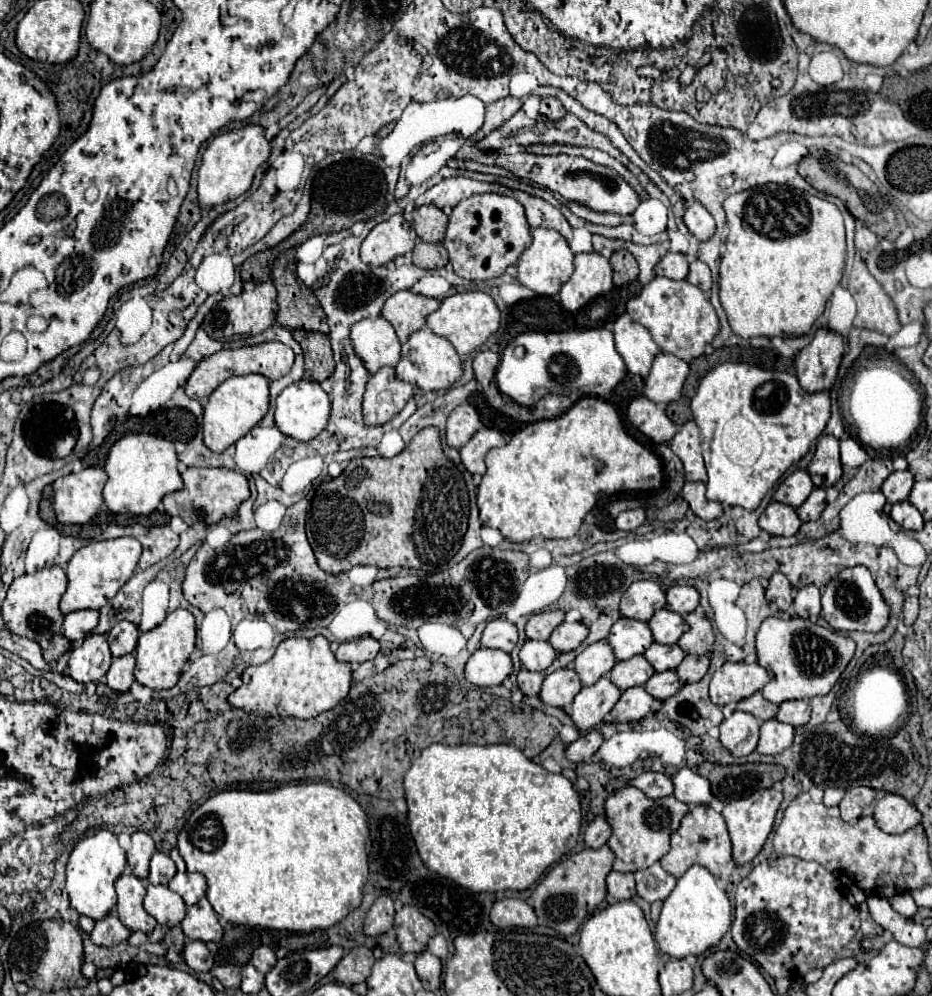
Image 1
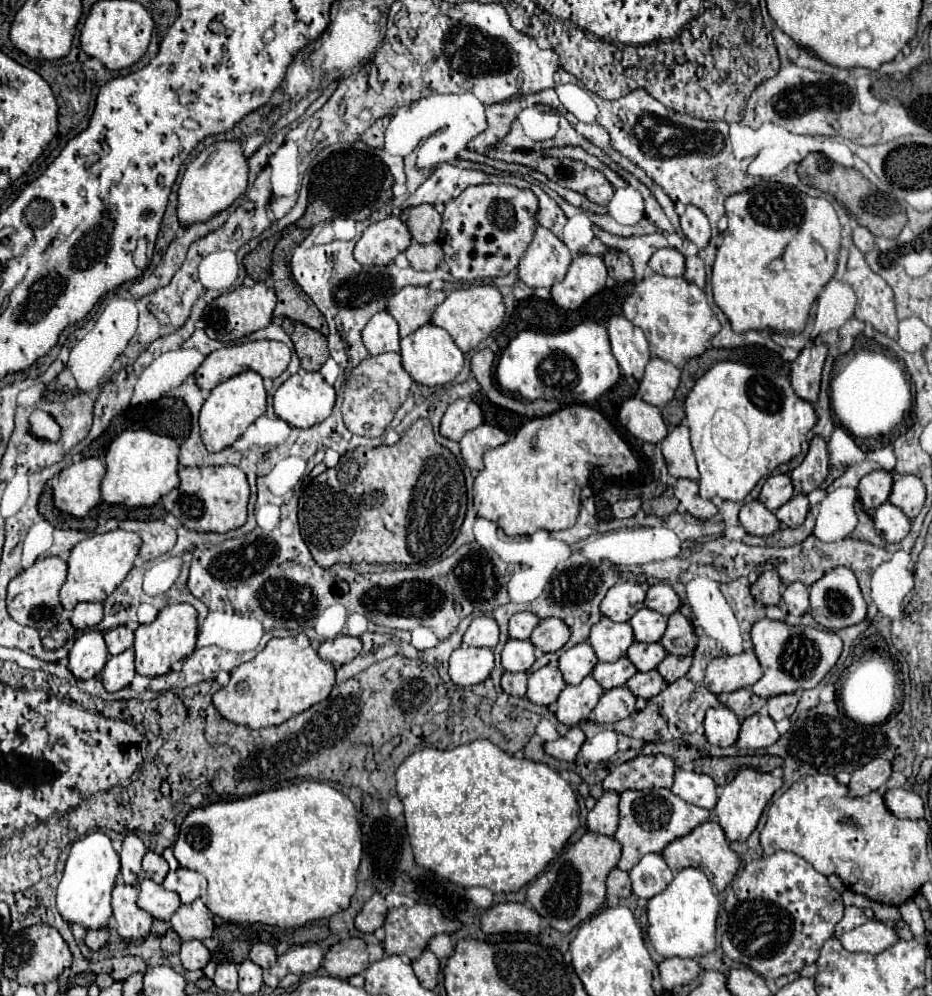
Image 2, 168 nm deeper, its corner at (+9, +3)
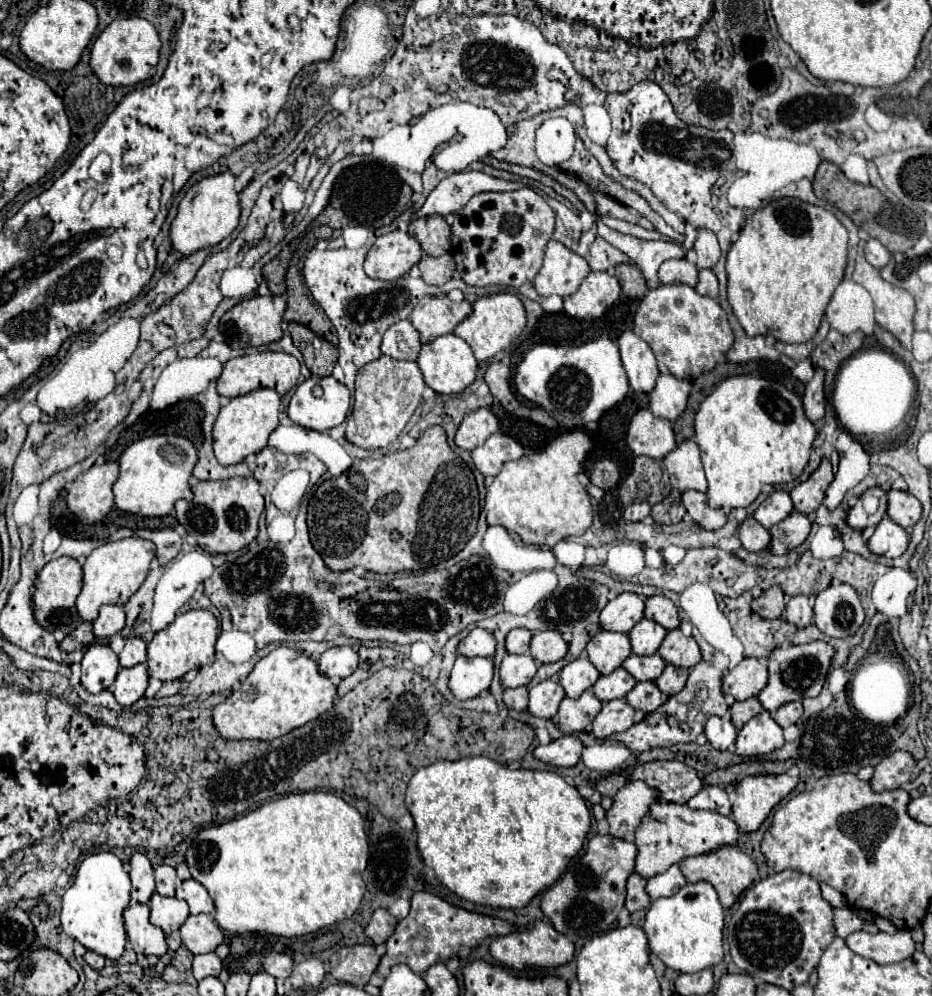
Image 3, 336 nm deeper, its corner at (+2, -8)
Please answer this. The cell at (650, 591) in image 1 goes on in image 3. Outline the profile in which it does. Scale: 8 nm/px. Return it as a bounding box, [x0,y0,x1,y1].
[600,593,644,633]

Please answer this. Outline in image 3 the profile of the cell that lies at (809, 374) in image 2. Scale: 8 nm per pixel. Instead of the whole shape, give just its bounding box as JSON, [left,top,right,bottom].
[802,369,826,423]

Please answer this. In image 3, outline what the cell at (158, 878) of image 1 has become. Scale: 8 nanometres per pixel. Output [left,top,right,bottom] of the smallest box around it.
[154,865,178,895]

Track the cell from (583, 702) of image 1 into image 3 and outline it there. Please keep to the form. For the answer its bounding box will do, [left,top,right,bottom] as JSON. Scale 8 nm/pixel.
[558,689,600,733]

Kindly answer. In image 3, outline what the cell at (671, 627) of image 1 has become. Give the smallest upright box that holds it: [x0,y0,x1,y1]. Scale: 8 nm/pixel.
[630,619,668,655]

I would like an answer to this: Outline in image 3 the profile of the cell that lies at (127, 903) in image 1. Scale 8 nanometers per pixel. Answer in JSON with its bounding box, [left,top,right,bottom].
[124,903,166,957]

